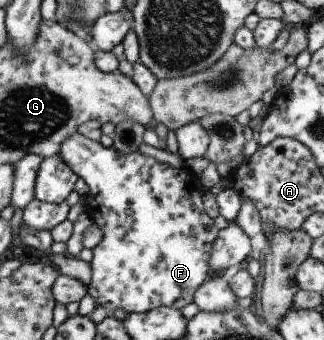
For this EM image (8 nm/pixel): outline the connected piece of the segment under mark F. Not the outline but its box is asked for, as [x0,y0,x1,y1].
[58,131,216,315]

